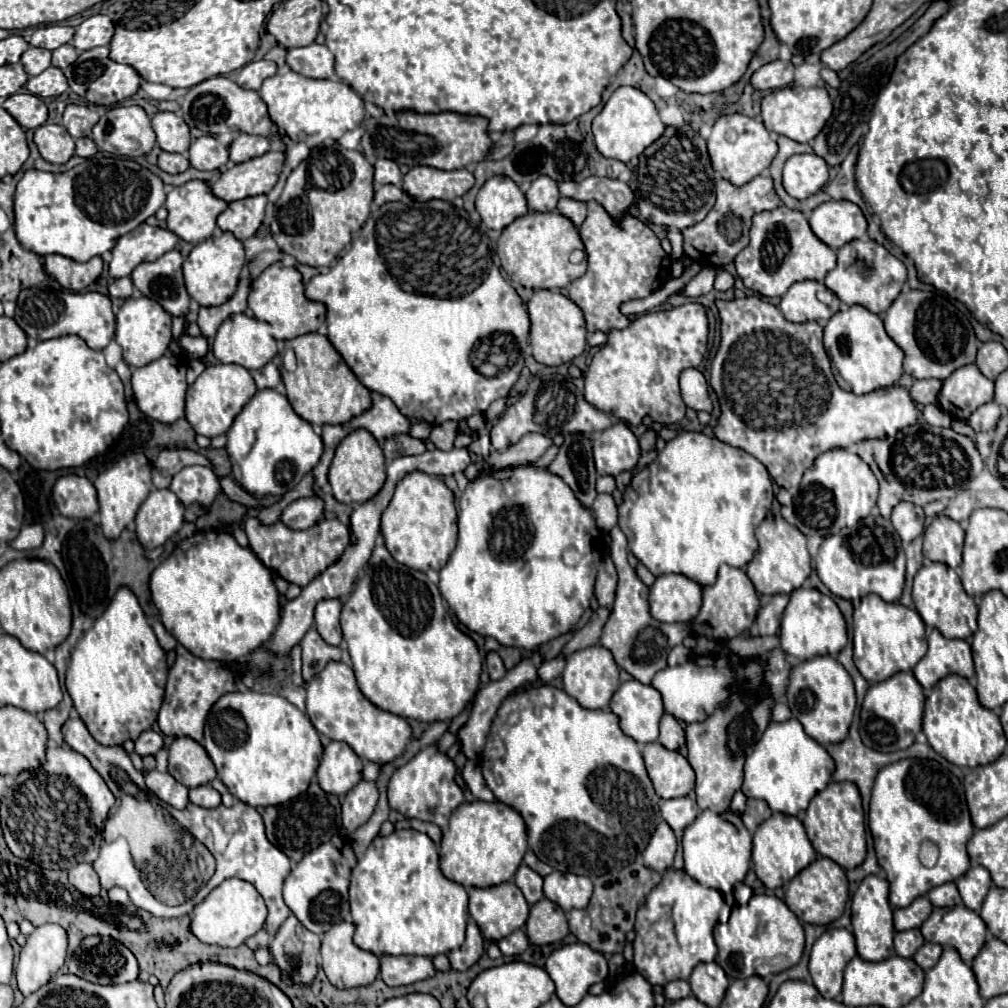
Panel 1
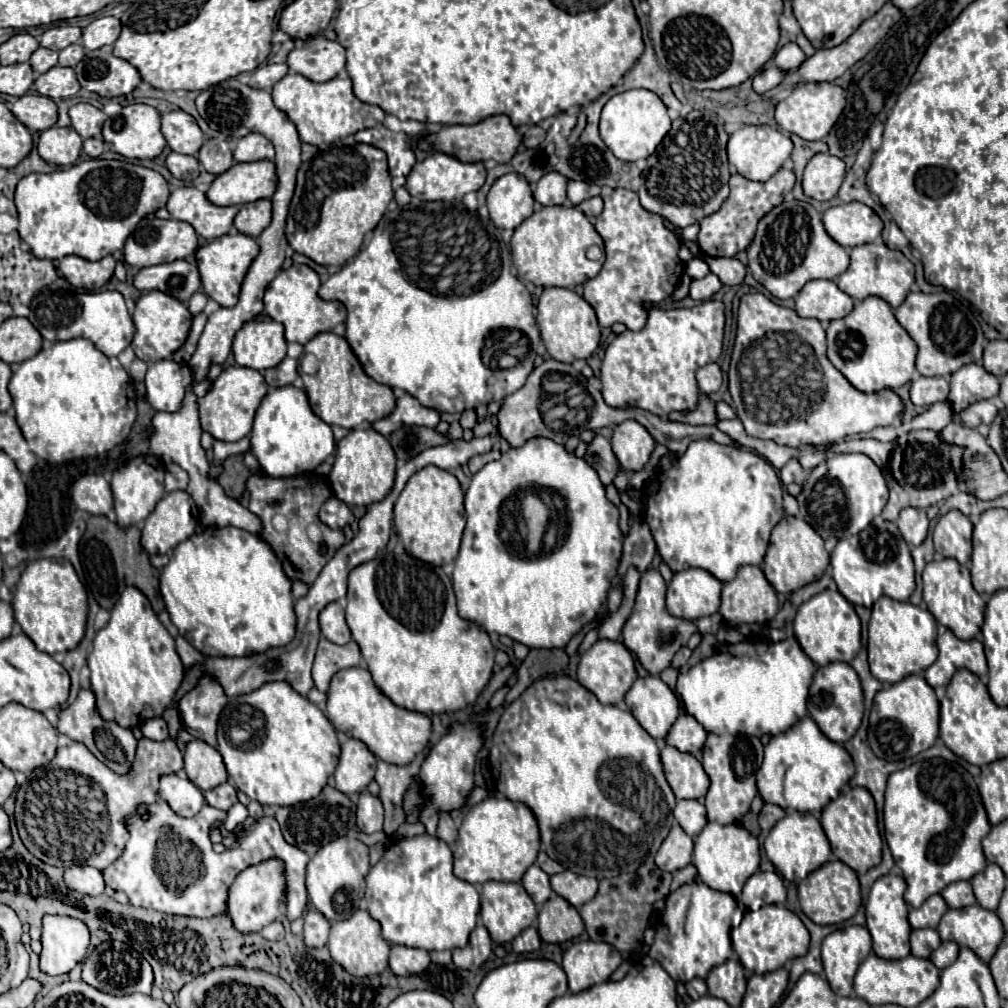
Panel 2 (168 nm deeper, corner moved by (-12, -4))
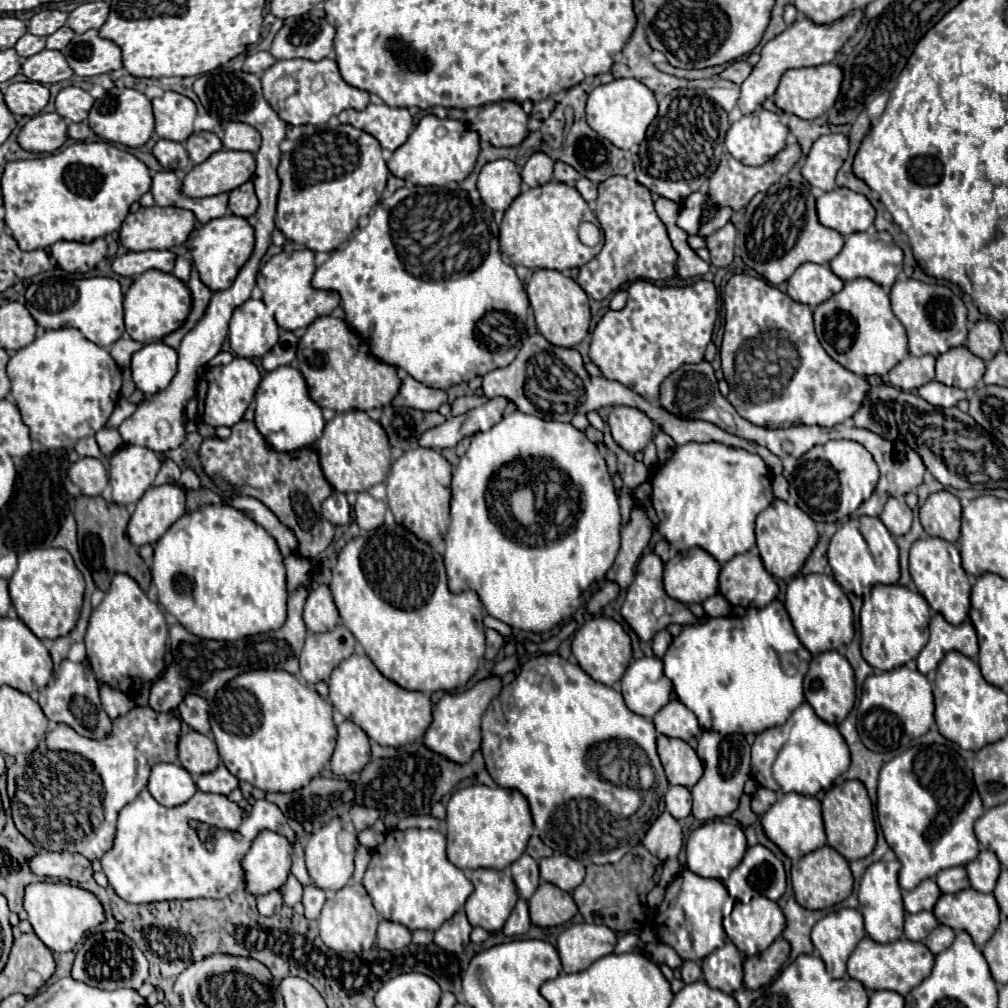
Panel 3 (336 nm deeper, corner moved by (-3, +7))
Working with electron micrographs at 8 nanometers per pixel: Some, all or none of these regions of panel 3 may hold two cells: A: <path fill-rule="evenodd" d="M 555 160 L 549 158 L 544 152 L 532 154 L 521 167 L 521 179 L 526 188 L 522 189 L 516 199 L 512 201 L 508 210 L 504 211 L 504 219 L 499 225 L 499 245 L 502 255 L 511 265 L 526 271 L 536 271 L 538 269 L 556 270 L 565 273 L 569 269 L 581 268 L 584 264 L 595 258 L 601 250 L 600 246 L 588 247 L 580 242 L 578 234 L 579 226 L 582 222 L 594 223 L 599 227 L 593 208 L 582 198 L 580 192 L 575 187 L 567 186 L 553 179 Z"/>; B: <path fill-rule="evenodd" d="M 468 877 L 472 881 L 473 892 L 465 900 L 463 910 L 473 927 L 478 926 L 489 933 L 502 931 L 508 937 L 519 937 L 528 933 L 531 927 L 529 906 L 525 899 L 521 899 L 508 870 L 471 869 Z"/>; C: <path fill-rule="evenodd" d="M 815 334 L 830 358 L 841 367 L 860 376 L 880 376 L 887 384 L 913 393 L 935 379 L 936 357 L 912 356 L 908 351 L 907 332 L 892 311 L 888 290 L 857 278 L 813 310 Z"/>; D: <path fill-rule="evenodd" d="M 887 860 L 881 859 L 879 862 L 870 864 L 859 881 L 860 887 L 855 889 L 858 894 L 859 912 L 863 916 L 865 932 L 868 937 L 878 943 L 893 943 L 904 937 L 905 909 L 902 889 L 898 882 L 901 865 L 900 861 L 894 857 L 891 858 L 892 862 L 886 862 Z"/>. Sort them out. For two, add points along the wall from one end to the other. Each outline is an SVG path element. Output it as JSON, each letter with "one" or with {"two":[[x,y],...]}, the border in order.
{"A":{"two":[[552,178],[550,181],[536,187],[526,188]]},"B":{"two":[[520,899],[515,903],[503,923],[502,931]]},"C":{"two":[[908,355],[903,357],[884,377]]},"D":"one"}

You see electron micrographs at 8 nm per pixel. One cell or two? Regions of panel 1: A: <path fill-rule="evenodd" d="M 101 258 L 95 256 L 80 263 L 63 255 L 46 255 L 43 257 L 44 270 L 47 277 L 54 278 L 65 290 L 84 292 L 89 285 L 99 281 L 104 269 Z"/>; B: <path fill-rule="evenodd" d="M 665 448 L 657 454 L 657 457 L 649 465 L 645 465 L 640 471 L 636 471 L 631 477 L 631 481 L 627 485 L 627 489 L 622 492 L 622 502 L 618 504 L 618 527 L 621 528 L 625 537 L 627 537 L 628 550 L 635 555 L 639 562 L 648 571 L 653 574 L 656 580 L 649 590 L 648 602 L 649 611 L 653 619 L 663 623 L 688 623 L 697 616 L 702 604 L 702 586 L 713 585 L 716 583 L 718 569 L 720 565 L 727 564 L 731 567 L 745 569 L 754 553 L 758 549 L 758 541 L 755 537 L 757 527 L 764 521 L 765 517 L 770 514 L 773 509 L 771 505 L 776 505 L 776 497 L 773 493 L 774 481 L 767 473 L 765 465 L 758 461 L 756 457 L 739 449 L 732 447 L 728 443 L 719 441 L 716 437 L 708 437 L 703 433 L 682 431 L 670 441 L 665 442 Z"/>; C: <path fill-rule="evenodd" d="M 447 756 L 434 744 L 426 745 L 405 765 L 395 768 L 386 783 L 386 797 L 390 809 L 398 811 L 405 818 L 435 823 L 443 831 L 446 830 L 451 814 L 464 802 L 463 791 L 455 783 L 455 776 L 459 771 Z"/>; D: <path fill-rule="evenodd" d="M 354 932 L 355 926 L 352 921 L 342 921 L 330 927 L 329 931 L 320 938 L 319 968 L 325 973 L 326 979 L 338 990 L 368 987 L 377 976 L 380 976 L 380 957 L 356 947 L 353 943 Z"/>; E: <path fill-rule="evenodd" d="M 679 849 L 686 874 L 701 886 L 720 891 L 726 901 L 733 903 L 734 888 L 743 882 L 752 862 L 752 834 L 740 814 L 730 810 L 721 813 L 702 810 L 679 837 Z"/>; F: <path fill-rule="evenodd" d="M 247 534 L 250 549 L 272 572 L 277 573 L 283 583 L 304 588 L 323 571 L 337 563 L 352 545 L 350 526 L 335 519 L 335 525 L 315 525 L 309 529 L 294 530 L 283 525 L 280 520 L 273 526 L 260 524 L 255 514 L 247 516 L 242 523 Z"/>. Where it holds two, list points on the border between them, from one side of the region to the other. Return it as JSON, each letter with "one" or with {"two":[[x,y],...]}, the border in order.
{"A":"one","B":{"two":[[656,578],[660,574],[674,572],[684,574],[701,586]]},"C":"one","D":"one","E":"one","F":"one"}

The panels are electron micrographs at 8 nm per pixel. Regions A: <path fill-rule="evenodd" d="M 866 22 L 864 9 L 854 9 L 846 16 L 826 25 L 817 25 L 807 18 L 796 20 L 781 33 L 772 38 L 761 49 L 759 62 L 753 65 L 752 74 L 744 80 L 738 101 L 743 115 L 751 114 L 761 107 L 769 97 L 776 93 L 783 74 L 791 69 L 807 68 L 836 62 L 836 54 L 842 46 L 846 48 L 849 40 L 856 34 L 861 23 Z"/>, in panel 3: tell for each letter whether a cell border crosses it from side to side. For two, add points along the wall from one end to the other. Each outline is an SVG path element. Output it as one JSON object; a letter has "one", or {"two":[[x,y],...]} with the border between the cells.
{"A":"one"}

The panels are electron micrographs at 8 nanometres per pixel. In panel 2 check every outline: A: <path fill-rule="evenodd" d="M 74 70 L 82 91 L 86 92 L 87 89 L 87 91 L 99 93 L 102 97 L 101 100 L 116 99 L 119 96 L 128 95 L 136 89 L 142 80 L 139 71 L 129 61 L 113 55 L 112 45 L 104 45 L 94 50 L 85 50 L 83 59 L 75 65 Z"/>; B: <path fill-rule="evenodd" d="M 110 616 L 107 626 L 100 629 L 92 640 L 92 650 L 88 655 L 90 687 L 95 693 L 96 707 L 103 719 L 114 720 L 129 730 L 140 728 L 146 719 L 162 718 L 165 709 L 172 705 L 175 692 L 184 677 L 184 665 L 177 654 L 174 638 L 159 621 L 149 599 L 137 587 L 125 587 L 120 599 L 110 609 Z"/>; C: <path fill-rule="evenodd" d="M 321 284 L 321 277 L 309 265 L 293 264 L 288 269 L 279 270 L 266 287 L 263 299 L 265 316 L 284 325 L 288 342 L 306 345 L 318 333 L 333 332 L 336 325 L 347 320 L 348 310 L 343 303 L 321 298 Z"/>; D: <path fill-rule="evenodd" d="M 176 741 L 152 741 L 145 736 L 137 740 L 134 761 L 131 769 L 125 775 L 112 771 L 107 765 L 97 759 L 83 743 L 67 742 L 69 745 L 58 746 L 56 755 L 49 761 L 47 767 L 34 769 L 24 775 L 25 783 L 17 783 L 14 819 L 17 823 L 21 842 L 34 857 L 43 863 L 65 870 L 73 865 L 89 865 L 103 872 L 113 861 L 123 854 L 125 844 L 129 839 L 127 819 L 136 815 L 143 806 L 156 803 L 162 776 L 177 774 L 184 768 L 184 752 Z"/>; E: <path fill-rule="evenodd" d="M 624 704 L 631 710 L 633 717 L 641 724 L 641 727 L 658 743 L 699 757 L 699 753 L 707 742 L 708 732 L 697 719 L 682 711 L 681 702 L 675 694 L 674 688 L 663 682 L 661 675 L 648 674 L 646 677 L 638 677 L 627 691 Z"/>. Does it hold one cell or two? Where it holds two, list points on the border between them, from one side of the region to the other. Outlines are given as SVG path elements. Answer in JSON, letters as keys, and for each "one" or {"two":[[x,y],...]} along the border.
{"A":"one","B":"one","C":"one","D":"one","E":{"two":[[681,710],[664,735],[662,743]]}}

